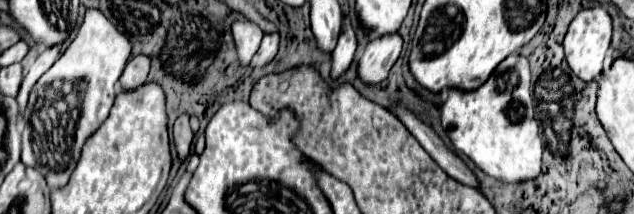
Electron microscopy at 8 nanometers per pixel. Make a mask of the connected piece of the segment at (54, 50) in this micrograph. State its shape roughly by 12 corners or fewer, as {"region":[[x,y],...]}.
{"region":[[58,45],[44,50],[26,71],[16,95],[22,115],[38,79],[60,55]]}

